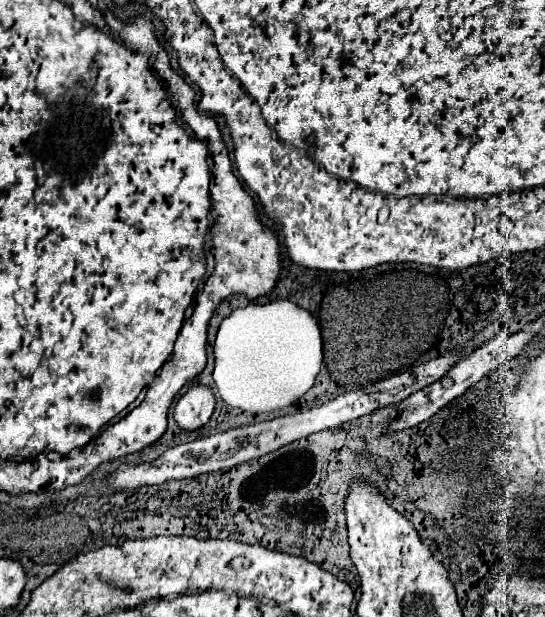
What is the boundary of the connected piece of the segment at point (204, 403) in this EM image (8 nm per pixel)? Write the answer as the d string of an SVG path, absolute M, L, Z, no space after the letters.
M190 387L174 407L174 419L180 429L196 431L208 423L214 413L214 395L210 387Z

